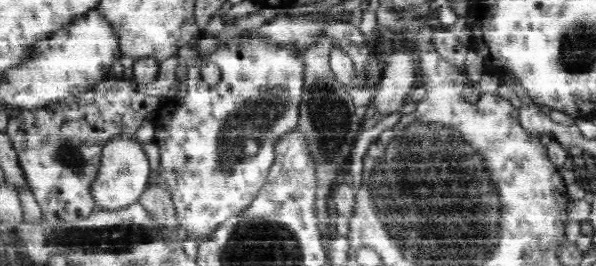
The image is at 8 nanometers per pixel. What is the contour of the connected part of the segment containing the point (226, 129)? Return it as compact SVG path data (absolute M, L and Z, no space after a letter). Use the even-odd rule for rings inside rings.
M254 35L248 39L224 40L220 45L213 53L192 63L185 80L188 85L185 98L161 106L153 118L154 141L161 157L160 175L168 185L178 227L186 236L195 235L198 244L208 242L222 222L244 212L244 208L256 198L276 160L278 138L294 132L299 126L304 94L304 49L298 44L280 46ZM204 62L214 62L221 70L221 79L216 86L204 83L199 68Z

